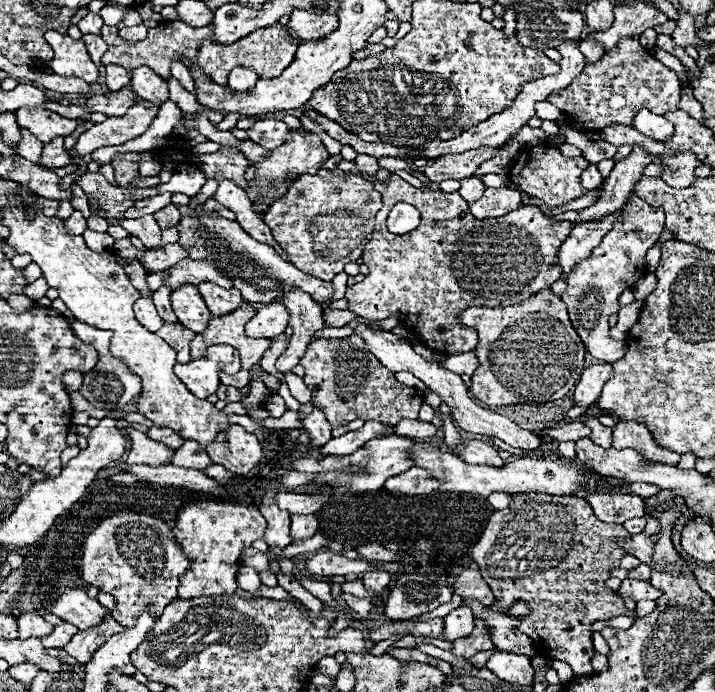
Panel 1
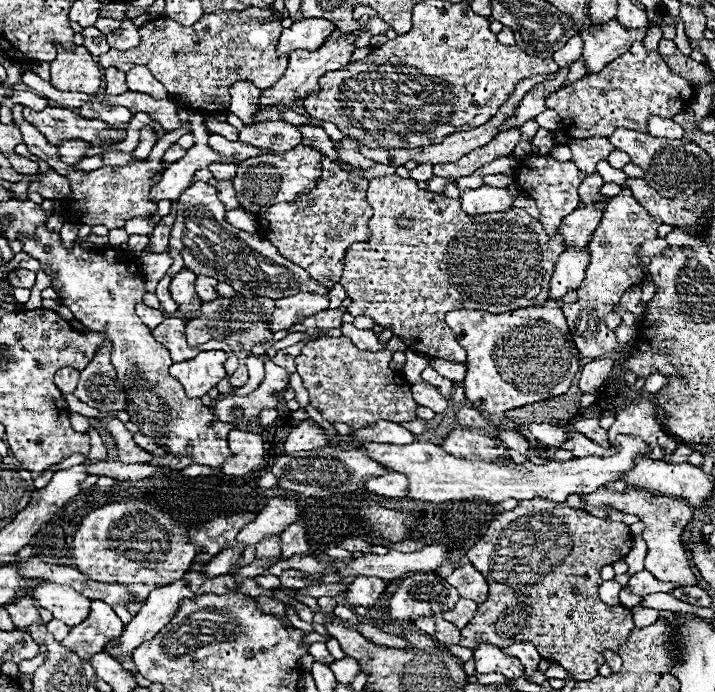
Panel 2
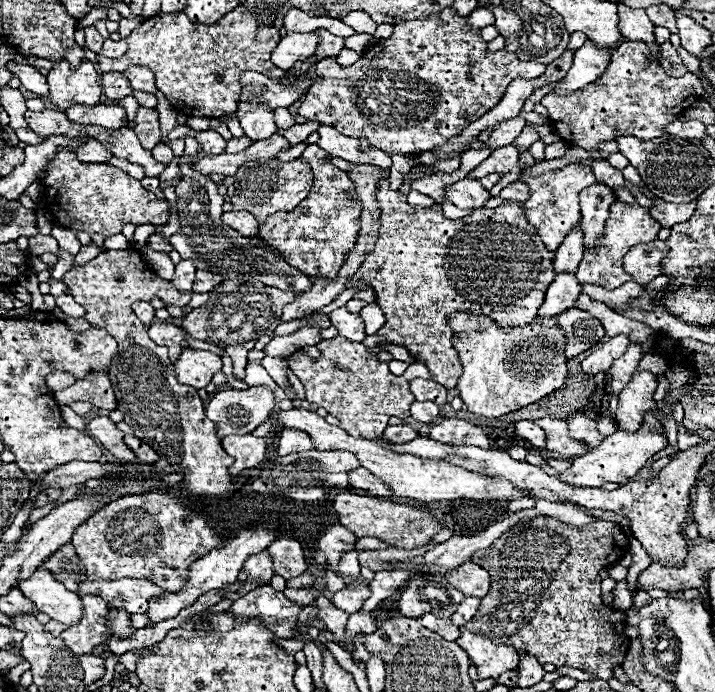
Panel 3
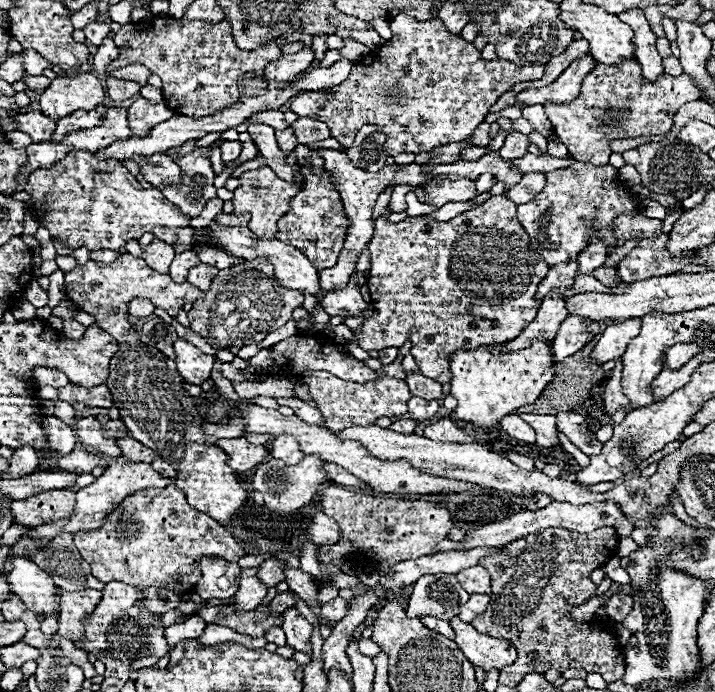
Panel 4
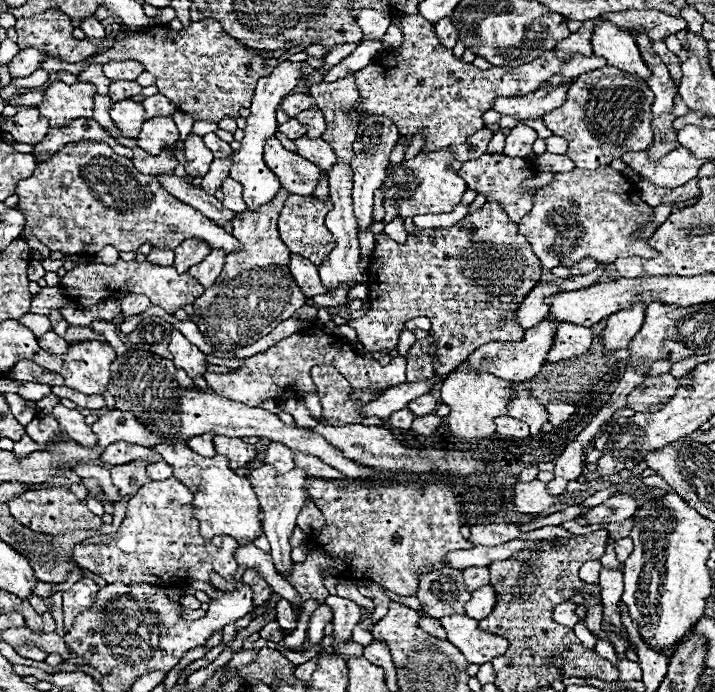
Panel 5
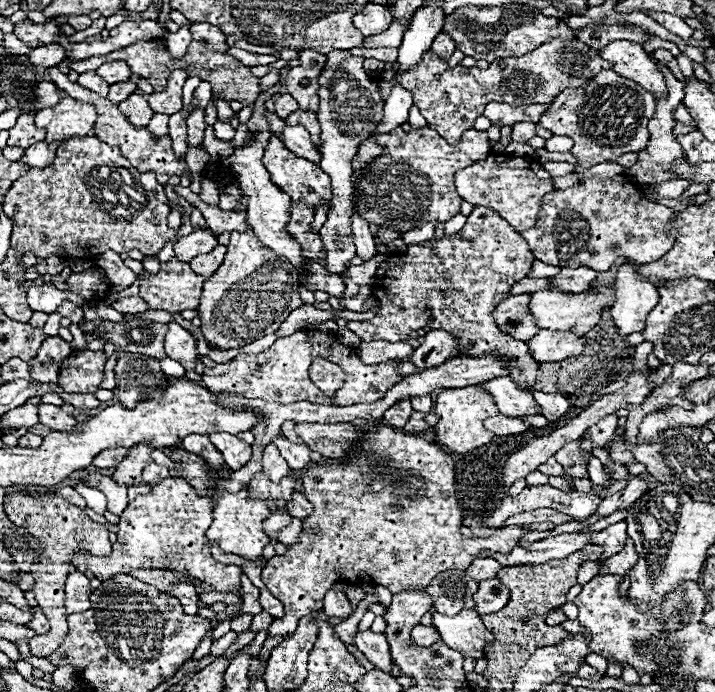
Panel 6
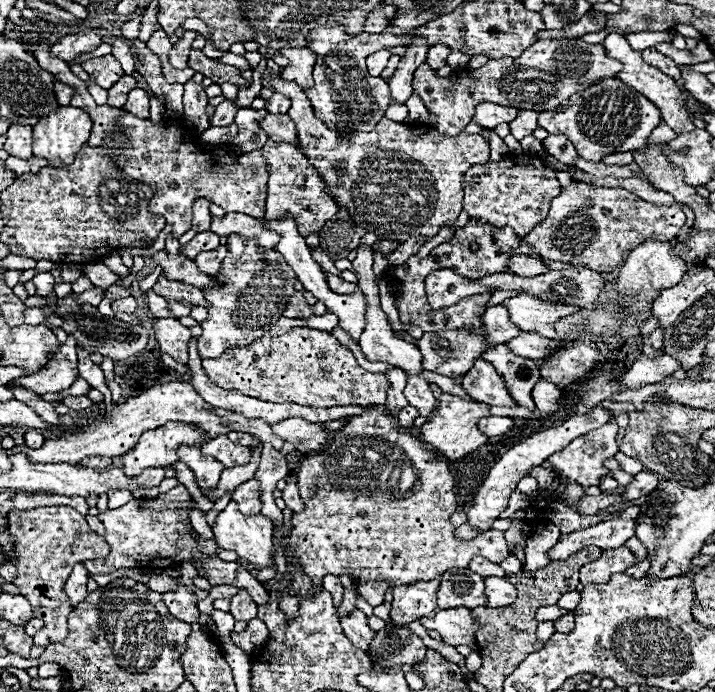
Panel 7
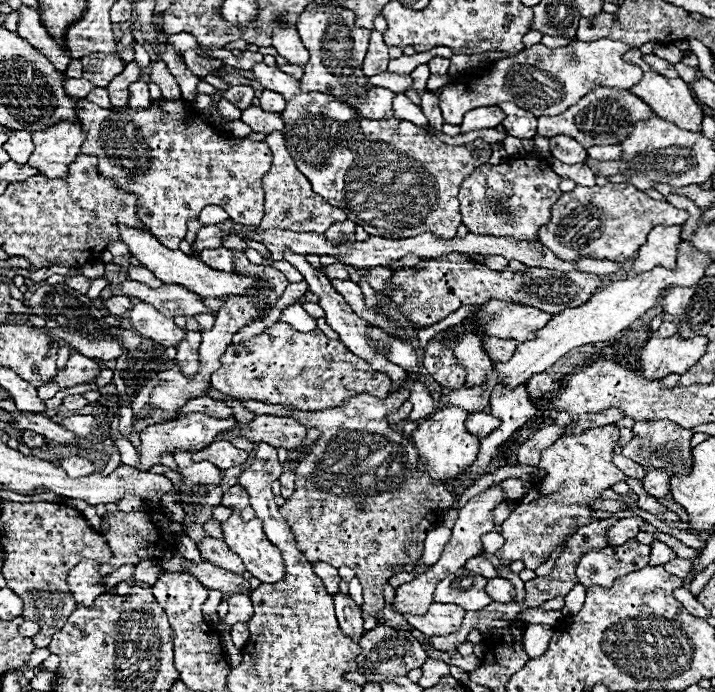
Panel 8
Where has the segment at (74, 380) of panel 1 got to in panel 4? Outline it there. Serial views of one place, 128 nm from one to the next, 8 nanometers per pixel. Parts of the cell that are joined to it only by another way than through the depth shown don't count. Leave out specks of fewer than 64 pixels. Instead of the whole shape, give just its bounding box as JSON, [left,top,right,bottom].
[32,368,70,388]

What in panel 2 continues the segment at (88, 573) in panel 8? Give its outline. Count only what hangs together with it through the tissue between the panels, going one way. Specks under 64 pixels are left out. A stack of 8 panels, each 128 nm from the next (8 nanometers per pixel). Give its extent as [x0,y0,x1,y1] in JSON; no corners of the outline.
[62,600,124,660]

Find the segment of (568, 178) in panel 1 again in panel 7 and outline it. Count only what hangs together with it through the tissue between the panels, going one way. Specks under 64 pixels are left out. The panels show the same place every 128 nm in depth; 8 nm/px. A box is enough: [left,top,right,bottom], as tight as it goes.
[524,182,686,272]

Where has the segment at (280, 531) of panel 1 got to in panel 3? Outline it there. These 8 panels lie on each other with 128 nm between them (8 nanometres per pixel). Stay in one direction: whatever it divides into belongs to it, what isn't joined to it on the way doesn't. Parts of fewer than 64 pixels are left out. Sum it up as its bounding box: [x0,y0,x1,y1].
[244,550,274,586]

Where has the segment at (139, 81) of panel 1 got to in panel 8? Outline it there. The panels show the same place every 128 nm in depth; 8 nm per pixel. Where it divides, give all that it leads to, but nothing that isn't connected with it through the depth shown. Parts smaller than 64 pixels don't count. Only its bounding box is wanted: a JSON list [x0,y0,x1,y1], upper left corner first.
[80,54,124,88]

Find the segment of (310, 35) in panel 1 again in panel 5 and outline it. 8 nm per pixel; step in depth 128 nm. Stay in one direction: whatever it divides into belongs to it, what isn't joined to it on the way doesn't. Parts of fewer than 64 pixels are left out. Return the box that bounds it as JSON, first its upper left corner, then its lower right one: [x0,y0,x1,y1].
[230,62,302,210]

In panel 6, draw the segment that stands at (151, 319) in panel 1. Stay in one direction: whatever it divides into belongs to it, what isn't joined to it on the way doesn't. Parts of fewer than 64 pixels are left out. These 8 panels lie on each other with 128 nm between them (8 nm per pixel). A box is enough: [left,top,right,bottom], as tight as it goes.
[112,296,148,314]

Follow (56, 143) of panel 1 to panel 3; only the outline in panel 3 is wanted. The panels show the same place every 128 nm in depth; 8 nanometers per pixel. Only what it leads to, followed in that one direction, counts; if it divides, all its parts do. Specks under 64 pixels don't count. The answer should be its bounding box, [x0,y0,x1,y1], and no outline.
[76,140,112,162]

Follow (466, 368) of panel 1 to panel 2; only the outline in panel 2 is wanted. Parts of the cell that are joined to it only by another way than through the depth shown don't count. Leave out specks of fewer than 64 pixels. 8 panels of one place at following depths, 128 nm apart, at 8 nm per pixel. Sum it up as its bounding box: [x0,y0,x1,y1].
[430,360,466,382]

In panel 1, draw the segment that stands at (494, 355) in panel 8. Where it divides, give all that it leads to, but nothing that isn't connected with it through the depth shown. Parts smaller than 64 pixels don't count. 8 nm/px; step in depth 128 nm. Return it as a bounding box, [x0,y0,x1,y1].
[562,194,664,364]

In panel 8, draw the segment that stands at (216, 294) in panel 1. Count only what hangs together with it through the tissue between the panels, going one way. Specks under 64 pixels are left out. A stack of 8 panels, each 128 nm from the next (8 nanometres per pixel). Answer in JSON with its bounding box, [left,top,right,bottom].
[200,248,234,272]

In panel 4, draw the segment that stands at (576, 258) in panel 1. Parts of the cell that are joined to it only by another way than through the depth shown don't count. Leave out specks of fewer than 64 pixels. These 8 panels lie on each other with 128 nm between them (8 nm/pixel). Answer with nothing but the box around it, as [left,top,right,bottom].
[492,290,576,354]

